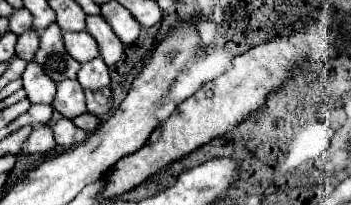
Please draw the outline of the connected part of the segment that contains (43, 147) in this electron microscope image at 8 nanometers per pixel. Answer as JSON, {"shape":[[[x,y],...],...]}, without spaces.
{"shape":[[[38,125],[32,129],[30,139],[26,141],[22,153],[46,153],[56,145],[52,129],[48,125]]]}

